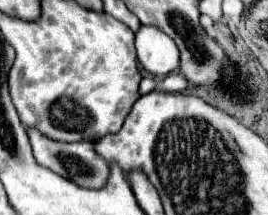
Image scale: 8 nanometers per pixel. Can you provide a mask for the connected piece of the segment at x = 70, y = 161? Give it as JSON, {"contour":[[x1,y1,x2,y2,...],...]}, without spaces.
{"contour":[[28,130,28,138,34,150,34,158,40,166,60,174,62,178,82,186,82,188,104,188,110,176,110,166,106,160,102,160,100,154,96,154,92,142,74,142,74,144,62,144,62,142,50,142,50,138,42,138,38,130]]}

